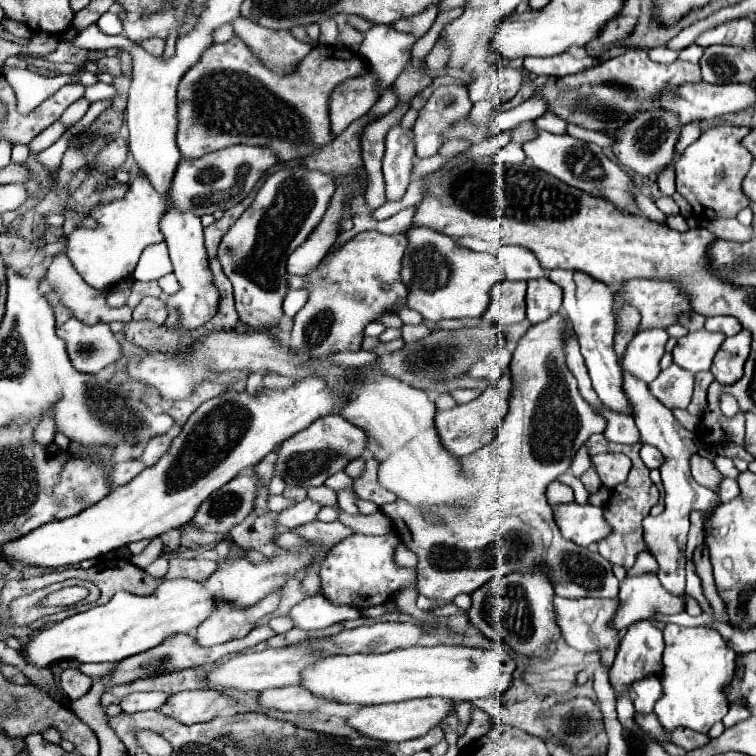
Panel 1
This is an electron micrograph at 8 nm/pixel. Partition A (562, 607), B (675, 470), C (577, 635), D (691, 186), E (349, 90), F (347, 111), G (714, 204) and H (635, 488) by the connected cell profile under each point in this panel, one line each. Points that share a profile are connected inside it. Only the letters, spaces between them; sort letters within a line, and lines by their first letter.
A C
B
D G
E F
H

